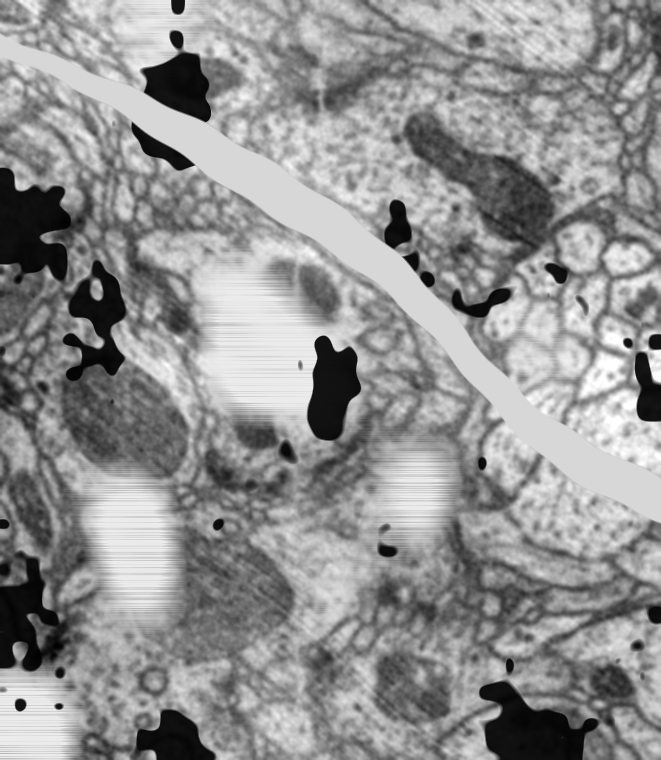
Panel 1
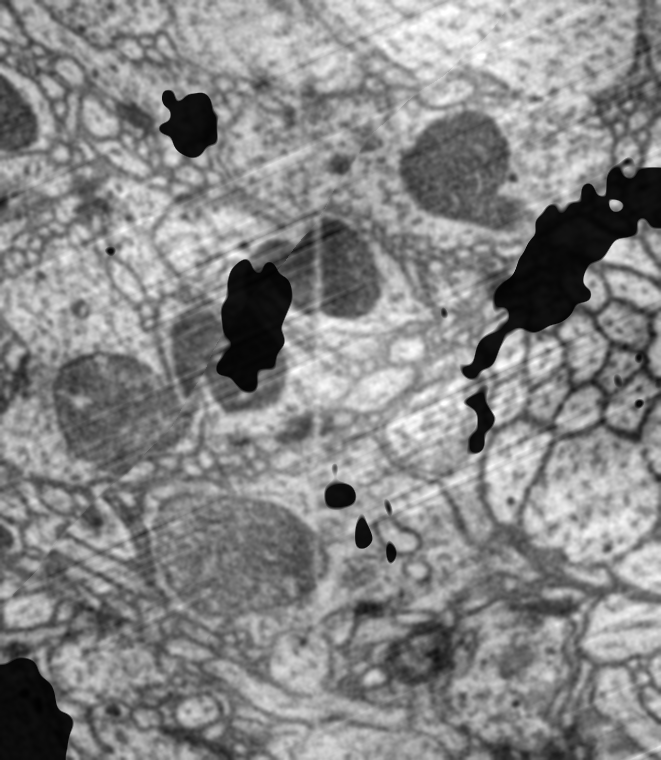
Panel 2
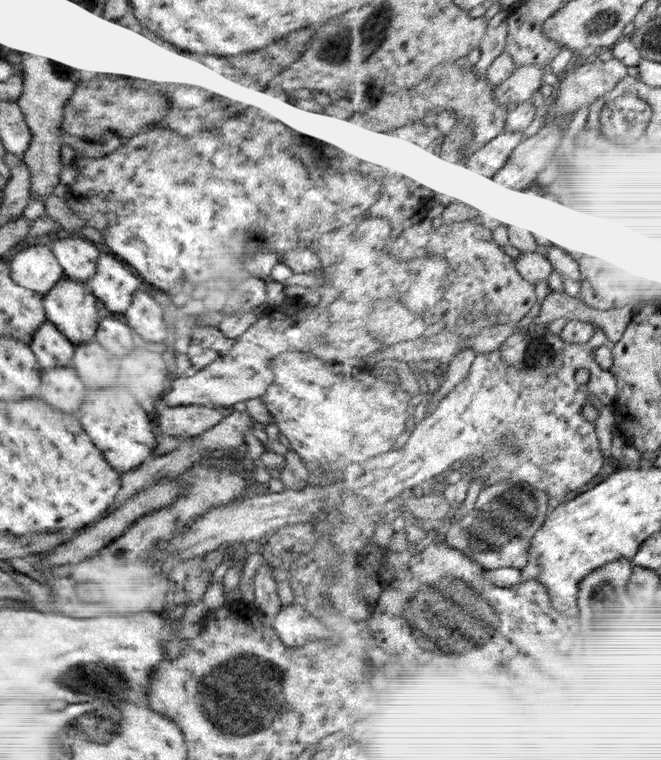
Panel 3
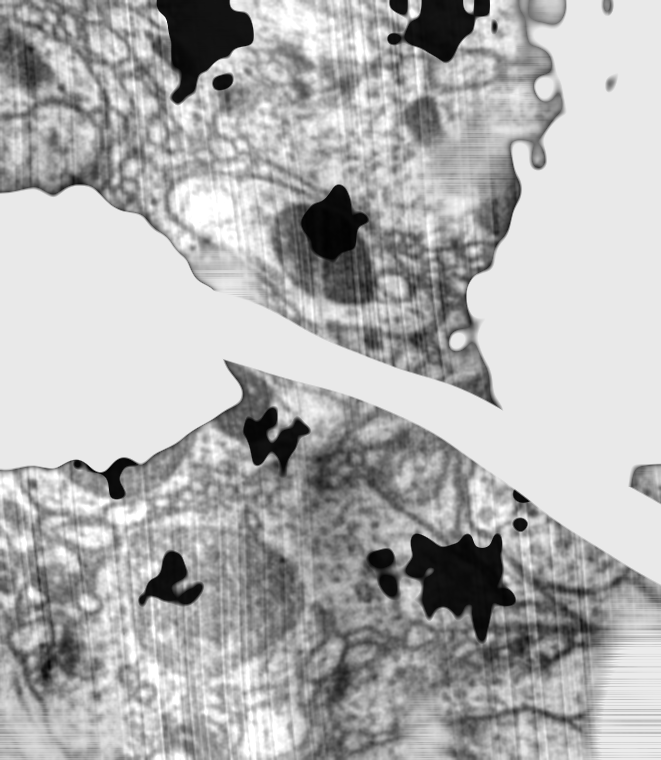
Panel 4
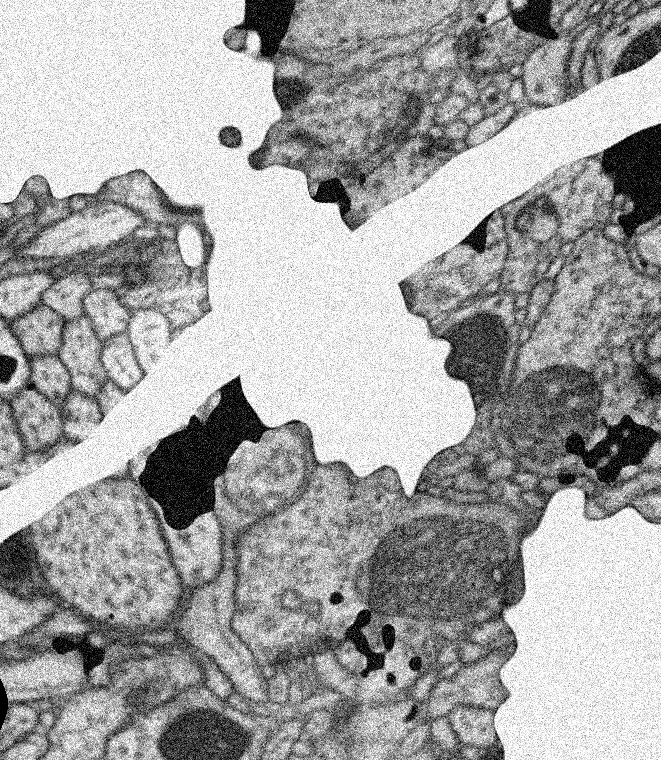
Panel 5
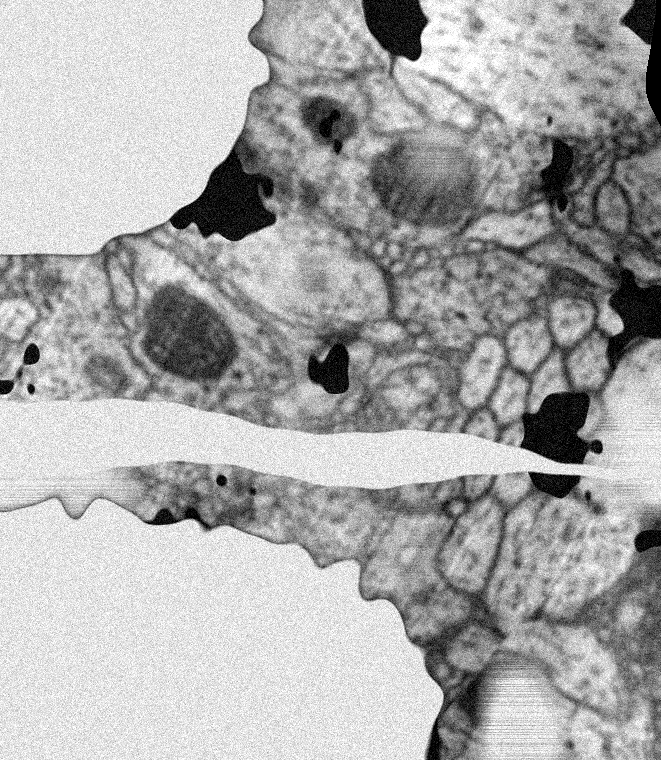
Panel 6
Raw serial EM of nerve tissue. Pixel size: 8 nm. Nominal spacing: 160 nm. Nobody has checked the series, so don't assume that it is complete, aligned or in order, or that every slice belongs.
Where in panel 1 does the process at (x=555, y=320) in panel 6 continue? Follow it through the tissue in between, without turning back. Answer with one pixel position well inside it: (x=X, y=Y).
(x=581, y=243)

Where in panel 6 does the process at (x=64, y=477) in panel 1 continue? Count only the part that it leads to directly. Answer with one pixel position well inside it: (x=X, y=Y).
(x=74, y=364)

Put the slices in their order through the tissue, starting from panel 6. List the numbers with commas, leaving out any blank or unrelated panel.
6, 5, 2, 4, 1, 3

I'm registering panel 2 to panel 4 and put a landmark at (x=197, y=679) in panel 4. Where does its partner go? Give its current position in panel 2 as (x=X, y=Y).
(x=223, y=634)

